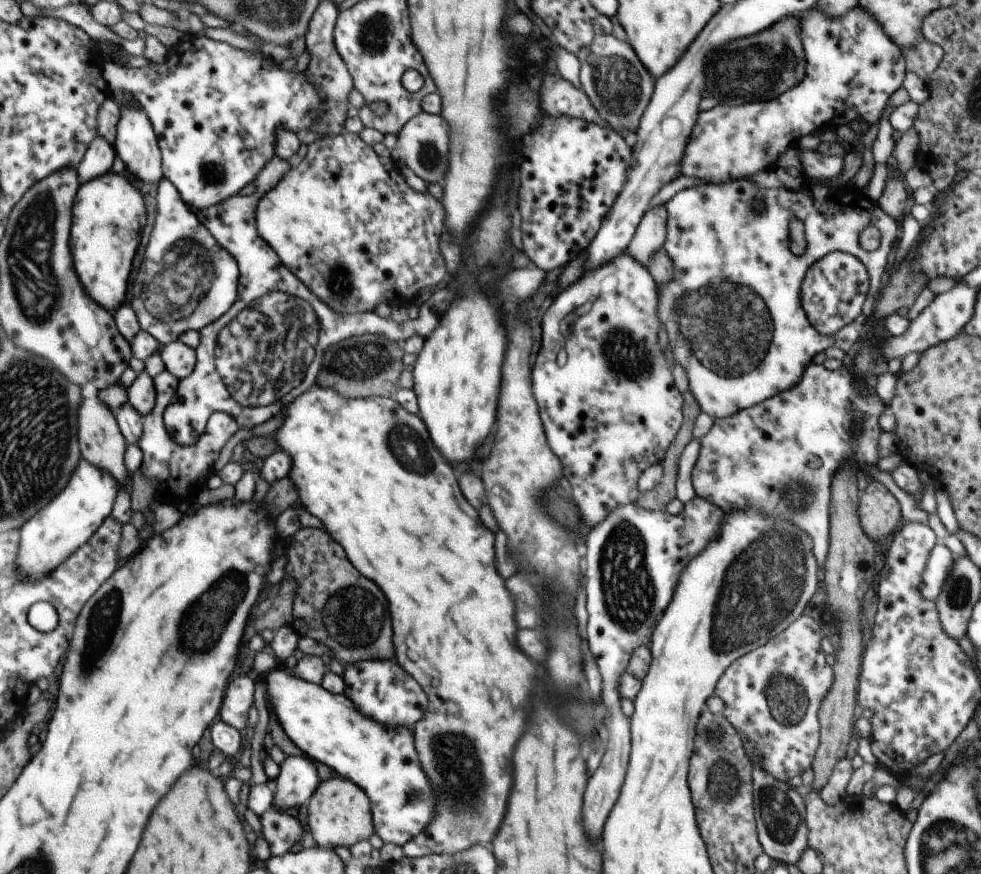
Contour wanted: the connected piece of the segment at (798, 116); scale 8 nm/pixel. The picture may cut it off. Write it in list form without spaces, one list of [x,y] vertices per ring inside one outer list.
[[[817,6],[801,16],[801,39],[805,50],[804,78],[796,87],[775,98],[744,106],[716,106],[699,112],[682,161],[682,174],[700,178],[719,185],[728,181],[749,178],[754,172],[776,168],[776,161],[790,147],[797,146],[804,136],[850,125],[855,118],[862,118],[870,125],[878,124],[890,96],[903,86],[907,73],[901,48],[882,32],[873,15],[856,6],[844,16],[826,17]]]

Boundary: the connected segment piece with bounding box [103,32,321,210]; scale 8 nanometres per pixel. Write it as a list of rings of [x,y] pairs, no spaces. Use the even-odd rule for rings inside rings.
[[[188,32],[185,33],[183,38],[178,44],[168,48],[166,60],[162,64],[150,62],[145,67],[126,68],[122,64],[105,62],[103,77],[110,84],[114,95],[118,89],[128,89],[135,96],[139,106],[147,114],[156,133],[156,138],[158,138],[164,178],[174,183],[174,186],[180,191],[181,197],[190,207],[196,207],[197,210],[210,209],[214,205],[218,205],[218,202],[226,201],[228,196],[232,196],[232,194],[238,195],[238,192],[246,184],[250,184],[257,177],[257,174],[265,168],[269,160],[275,155],[275,140],[278,129],[287,128],[299,135],[308,131],[309,126],[317,117],[317,110],[318,106],[321,105],[321,100],[304,72],[299,73],[295,68],[289,70],[289,72],[284,71],[280,69],[279,65],[271,61],[270,58],[263,57],[262,55],[257,57],[251,50],[237,49],[230,46],[227,42],[215,41],[208,37],[194,36],[194,34],[189,34]]]

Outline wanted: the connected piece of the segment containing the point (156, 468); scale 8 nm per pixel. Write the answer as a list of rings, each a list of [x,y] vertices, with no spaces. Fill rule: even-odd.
[[[164,370],[153,378],[156,386],[156,406],[152,413],[143,417],[143,433],[140,437],[138,446],[143,452],[143,463],[140,470],[150,479],[157,478],[160,484],[156,490],[153,500],[158,502],[171,502],[180,508],[186,506],[186,500],[174,499],[173,496],[188,495],[195,487],[205,482],[208,478],[208,471],[211,471],[214,462],[218,460],[218,454],[222,450],[222,446],[228,442],[230,436],[234,436],[234,432],[238,430],[237,419],[233,419],[228,413],[214,413],[209,418],[206,434],[198,440],[195,446],[182,446],[173,441],[173,437],[169,434],[168,428],[164,423],[165,410],[176,399],[178,389],[180,389],[180,379],[171,372]]]

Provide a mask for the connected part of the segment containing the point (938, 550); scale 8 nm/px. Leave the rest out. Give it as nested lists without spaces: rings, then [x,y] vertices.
[[[936,543],[928,557],[923,572],[921,593],[924,598],[935,601],[941,593],[949,572],[953,569],[956,555],[944,544]]]

